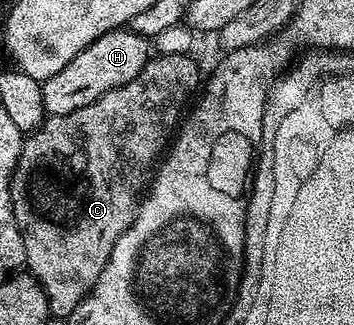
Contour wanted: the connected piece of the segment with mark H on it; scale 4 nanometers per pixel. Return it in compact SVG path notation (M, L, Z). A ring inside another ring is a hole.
M129 29L108 31L98 40L92 41L86 49L77 53L60 73L42 83L47 116L84 109L84 105L92 105L92 101L104 97L104 93L128 85L128 81L135 79L144 69L146 62L152 58L150 43L147 36L137 35Z

